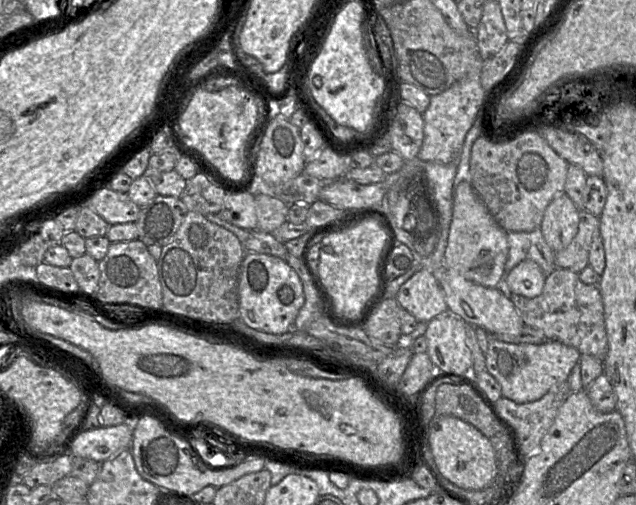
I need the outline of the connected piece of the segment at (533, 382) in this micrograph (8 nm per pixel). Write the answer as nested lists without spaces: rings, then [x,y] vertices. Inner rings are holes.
[[[488,334],[485,353],[486,370],[499,382],[502,397],[524,404],[541,399],[551,387],[568,382],[571,392],[583,389],[580,370],[581,353],[574,347],[559,341],[544,343],[509,343]]]

